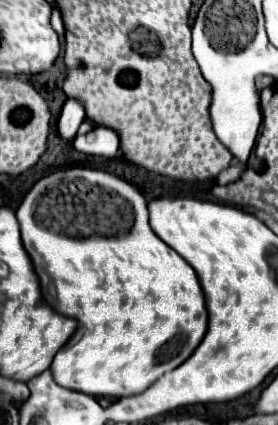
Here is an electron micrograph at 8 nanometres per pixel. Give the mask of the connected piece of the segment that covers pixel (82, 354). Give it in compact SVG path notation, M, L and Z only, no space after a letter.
M64 169L64 171L56 171L52 175L42 177L24 197L24 201L20 203L18 211L16 211L18 223L20 223L20 231L22 231L22 241L26 251L30 253L38 277L40 277L40 285L42 285L42 293L44 299L52 305L52 309L56 309L60 315L66 317L74 317L78 319L80 327L76 337L64 345L54 361L50 371L54 373L58 385L72 389L72 391L82 391L88 395L96 395L96 397L130 397L130 395L140 395L144 389L148 389L154 381L158 381L164 373L180 367L192 353L194 349L200 345L200 341L204 339L204 333L208 329L208 311L204 305L204 293L200 289L196 271L170 247L166 245L150 227L148 223L148 205L146 199L142 197L142 193L132 187L130 183L110 175L110 173L102 173L102 171L92 171L92 169Z

